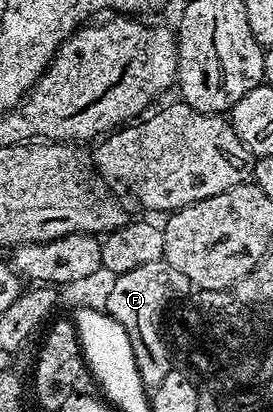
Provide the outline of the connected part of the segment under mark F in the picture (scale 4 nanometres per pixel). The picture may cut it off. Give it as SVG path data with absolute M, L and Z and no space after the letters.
M163 260L144 264L144 268L132 268L132 272L119 274L111 282L114 283L106 294L104 310L127 332L135 353L136 368L139 369L140 380L143 381L144 386L156 387L172 369L172 362L170 362L172 350L164 337L162 309L173 298L182 298L186 293L191 293L192 287L188 276L184 276L184 272L176 272L176 268L172 268Z

